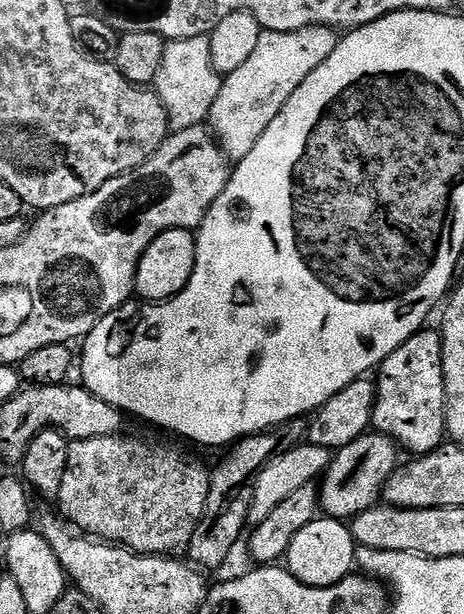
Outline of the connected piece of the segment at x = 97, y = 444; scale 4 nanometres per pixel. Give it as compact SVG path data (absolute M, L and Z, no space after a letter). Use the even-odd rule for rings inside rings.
M116 434L113 436L98 436L97 438L85 438L84 440L72 440L69 443L69 462L65 470L65 478L61 482L61 490L57 497L58 511L70 523L75 524L92 538L98 538L104 542L118 544L129 548L133 552L141 552L148 556L161 556L164 554L175 554L178 550L186 549L191 543L193 534L199 525L199 519L208 511L207 499L211 489L211 472L203 464L198 464L195 460L190 460L187 456L182 456L175 448L170 448L167 444L150 444L147 440L142 440L139 436L127 436L128 434Z

